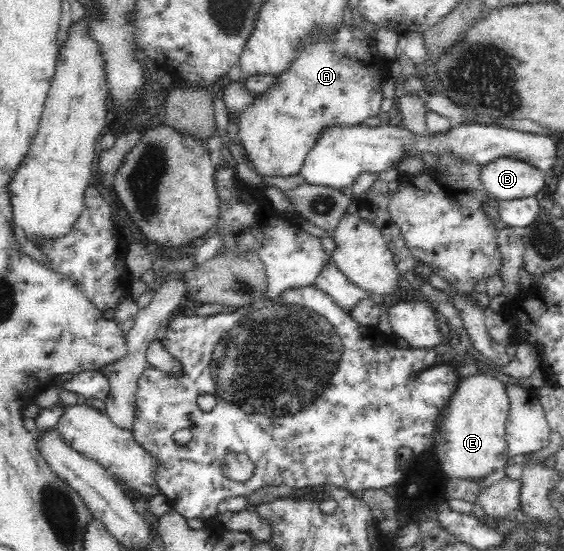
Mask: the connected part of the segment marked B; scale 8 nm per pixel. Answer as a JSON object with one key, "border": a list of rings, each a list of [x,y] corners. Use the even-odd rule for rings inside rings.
{"border":[[[499,158],[483,167],[481,183],[493,200],[511,201],[535,196],[545,186],[545,174],[513,158]]]}

